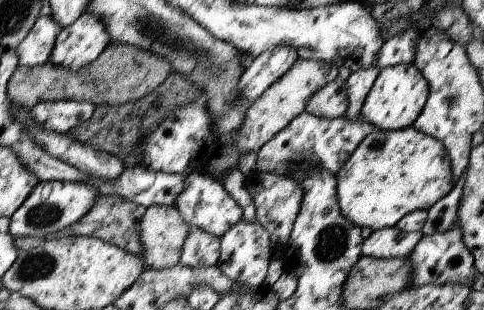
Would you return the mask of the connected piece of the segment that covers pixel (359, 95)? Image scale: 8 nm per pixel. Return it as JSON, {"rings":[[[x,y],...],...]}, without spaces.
{"rings":[[[377,66],[359,71],[353,68],[350,76],[345,80],[347,99],[349,99],[349,105],[347,105],[347,111],[345,111],[347,119],[355,121],[355,119],[362,117],[361,112],[365,98],[369,91],[371,91],[371,87],[373,87],[375,79],[377,79],[381,70]]]}

